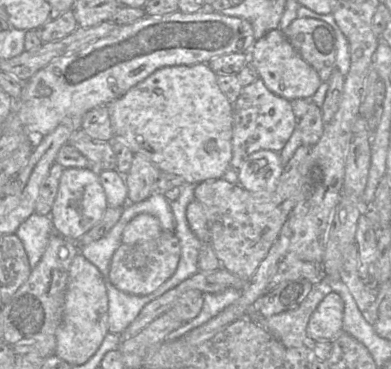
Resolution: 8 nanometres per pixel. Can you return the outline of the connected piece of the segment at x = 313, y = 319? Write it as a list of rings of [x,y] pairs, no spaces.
[[[330,292],[324,296],[317,308],[311,314],[306,333],[310,343],[331,342],[343,331],[344,303],[341,297]]]

